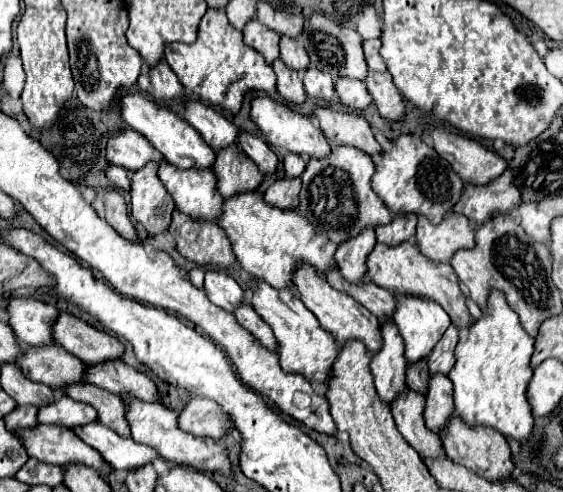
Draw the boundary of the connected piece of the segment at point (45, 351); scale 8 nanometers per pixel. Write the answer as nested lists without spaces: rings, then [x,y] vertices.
[[[26,345],[16,365],[28,379],[52,387],[58,395],[62,393],[64,385],[84,381],[84,363],[60,349],[60,345]]]

